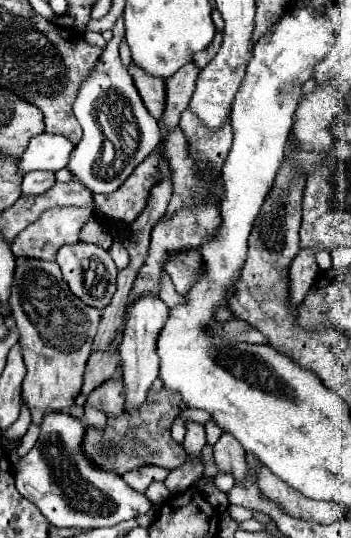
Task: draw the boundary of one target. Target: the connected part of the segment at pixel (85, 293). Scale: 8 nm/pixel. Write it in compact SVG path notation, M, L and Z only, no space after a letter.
M77 242L77 244L65 244L57 252L57 264L63 272L63 280L71 288L75 296L79 296L85 304L93 308L105 308L115 292L115 278L117 278L117 266L109 252L97 244L91 242Z

